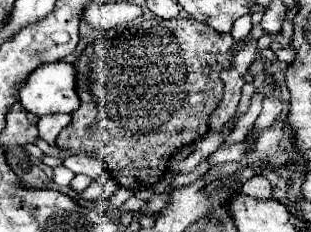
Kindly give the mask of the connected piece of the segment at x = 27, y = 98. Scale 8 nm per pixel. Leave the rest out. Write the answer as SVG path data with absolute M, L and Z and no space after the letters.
M49 62L41 64L37 70L33 70L21 88L21 104L25 110L43 116L43 114L55 114L55 112L75 112L79 108L79 96L77 96L77 66L73 62Z

